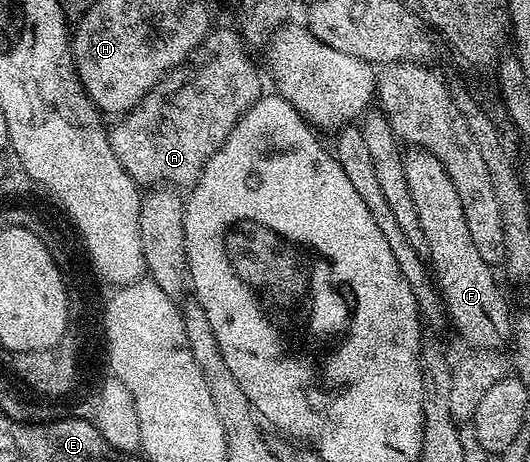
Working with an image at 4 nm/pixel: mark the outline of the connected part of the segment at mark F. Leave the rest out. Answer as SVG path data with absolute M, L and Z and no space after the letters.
M408 149L403 152L403 156L406 185L410 189L410 197L414 197L414 209L418 209L418 225L422 225L422 233L426 237L430 271L450 320L450 327L452 325L460 334L462 342L469 343L472 346L469 348L476 351L500 351L507 348L512 342L514 315L513 312L508 312L508 303L492 276L493 268L474 246L474 237L470 237L470 225L466 225L466 209L462 205L462 197L458 197L458 189L454 189L454 181L450 181L450 173L446 173L442 163L429 151Z

